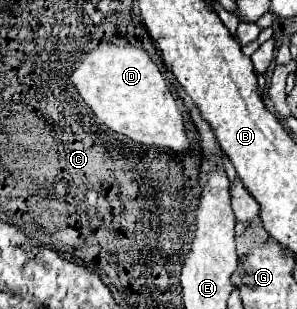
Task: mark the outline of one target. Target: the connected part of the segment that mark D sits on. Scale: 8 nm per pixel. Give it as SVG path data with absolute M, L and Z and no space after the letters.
M102 43L96 49L92 49L80 63L78 69L72 71L70 81L74 83L76 91L82 93L82 99L86 105L94 111L94 115L104 123L108 129L122 133L130 137L132 141L138 141L142 145L150 147L166 147L174 151L186 151L188 139L184 133L184 121L176 107L176 99L172 97L170 89L166 87L166 79L160 73L160 67L148 57L148 53L134 45L114 45L114 43Z

